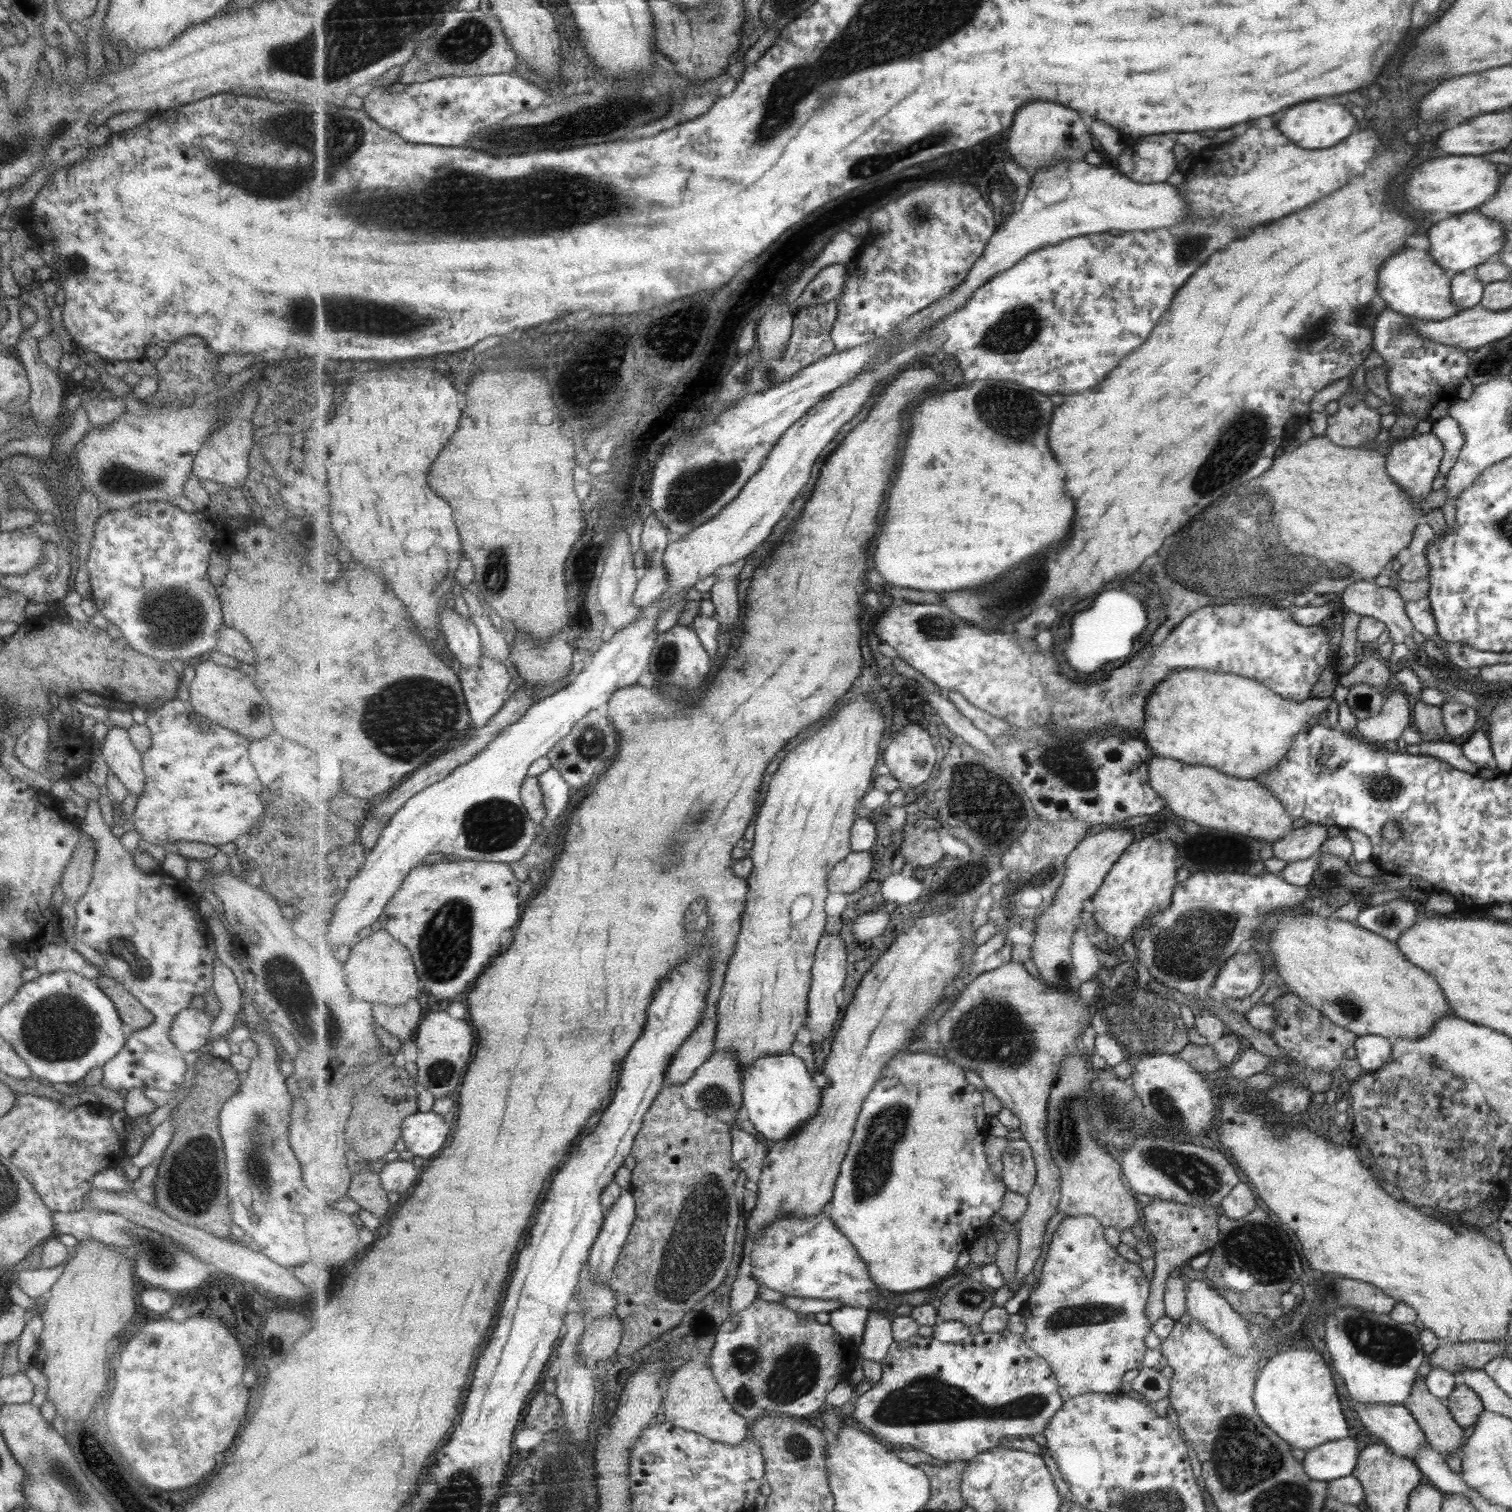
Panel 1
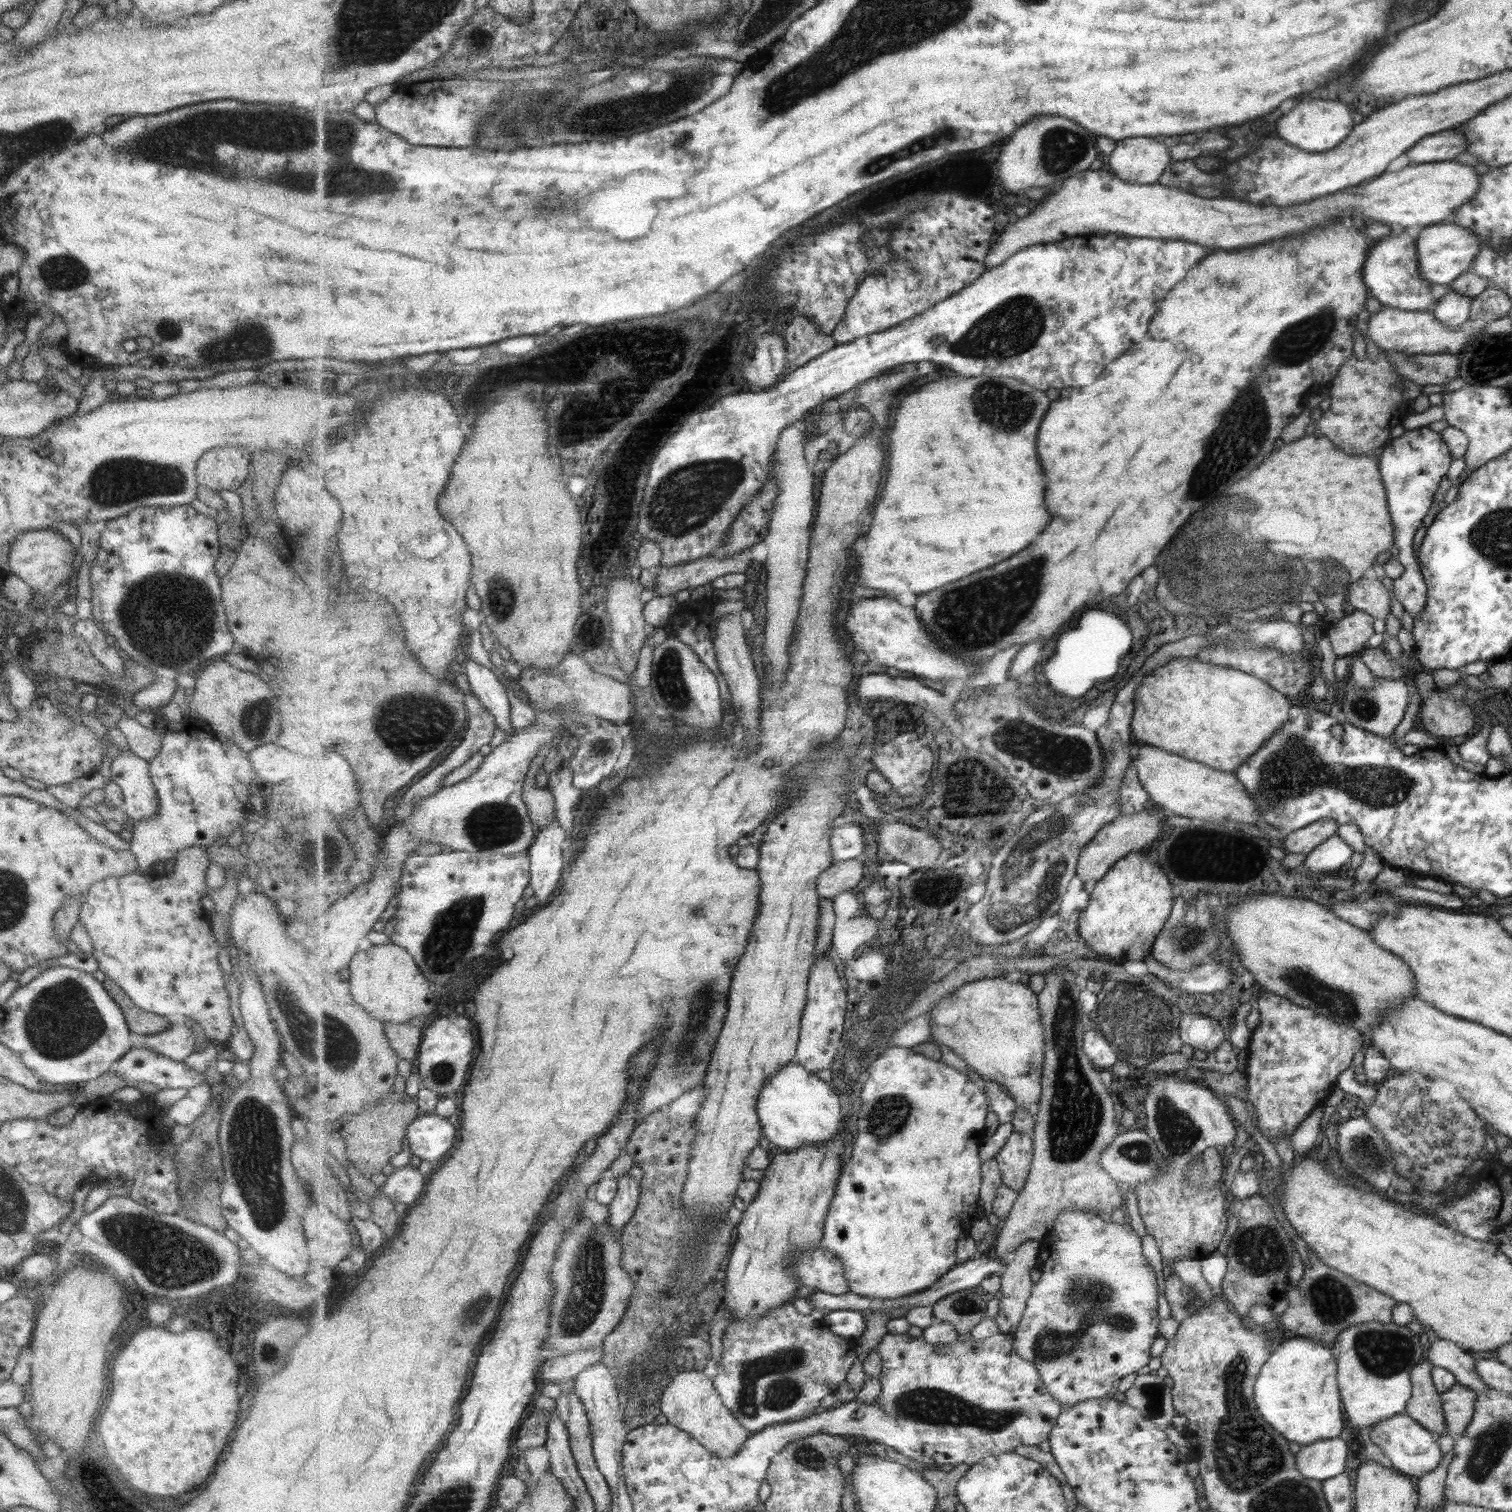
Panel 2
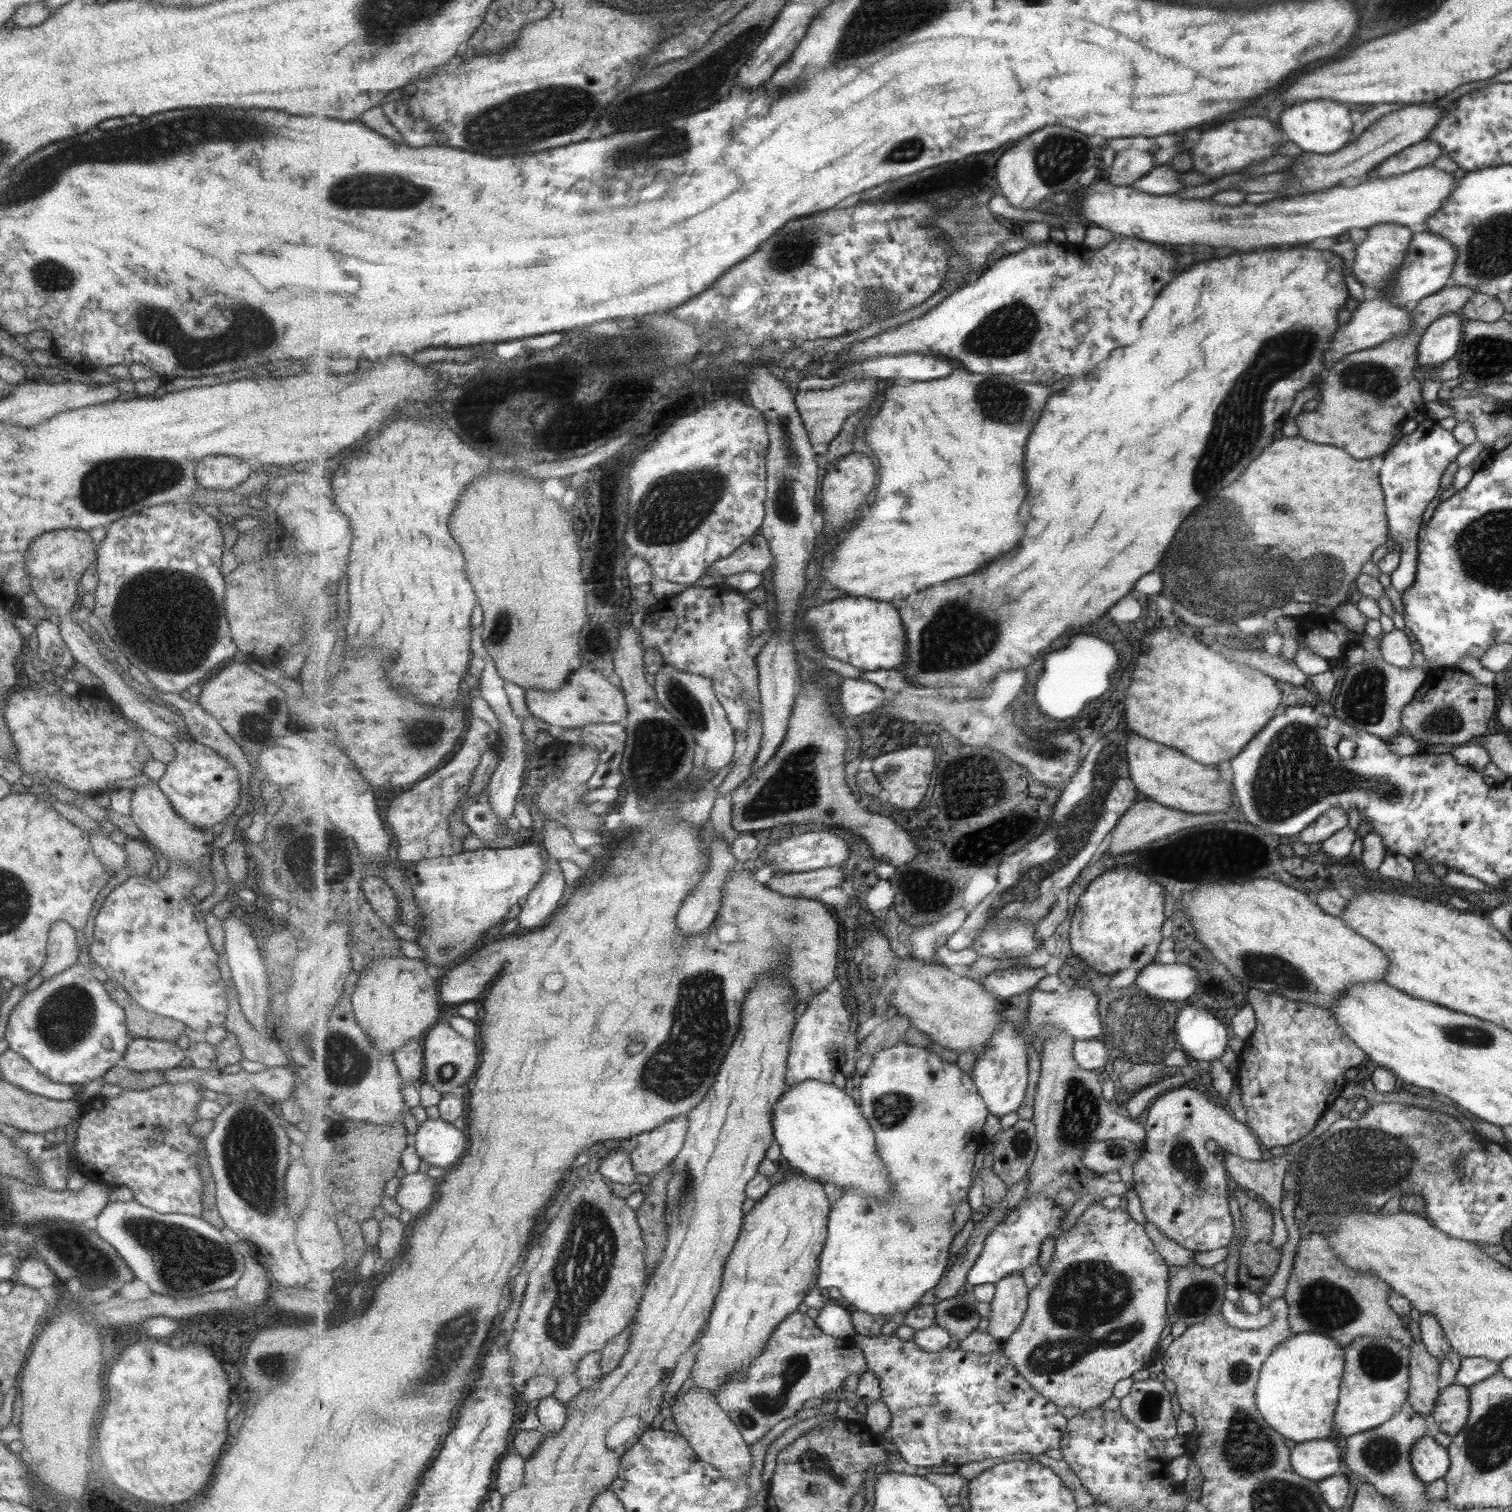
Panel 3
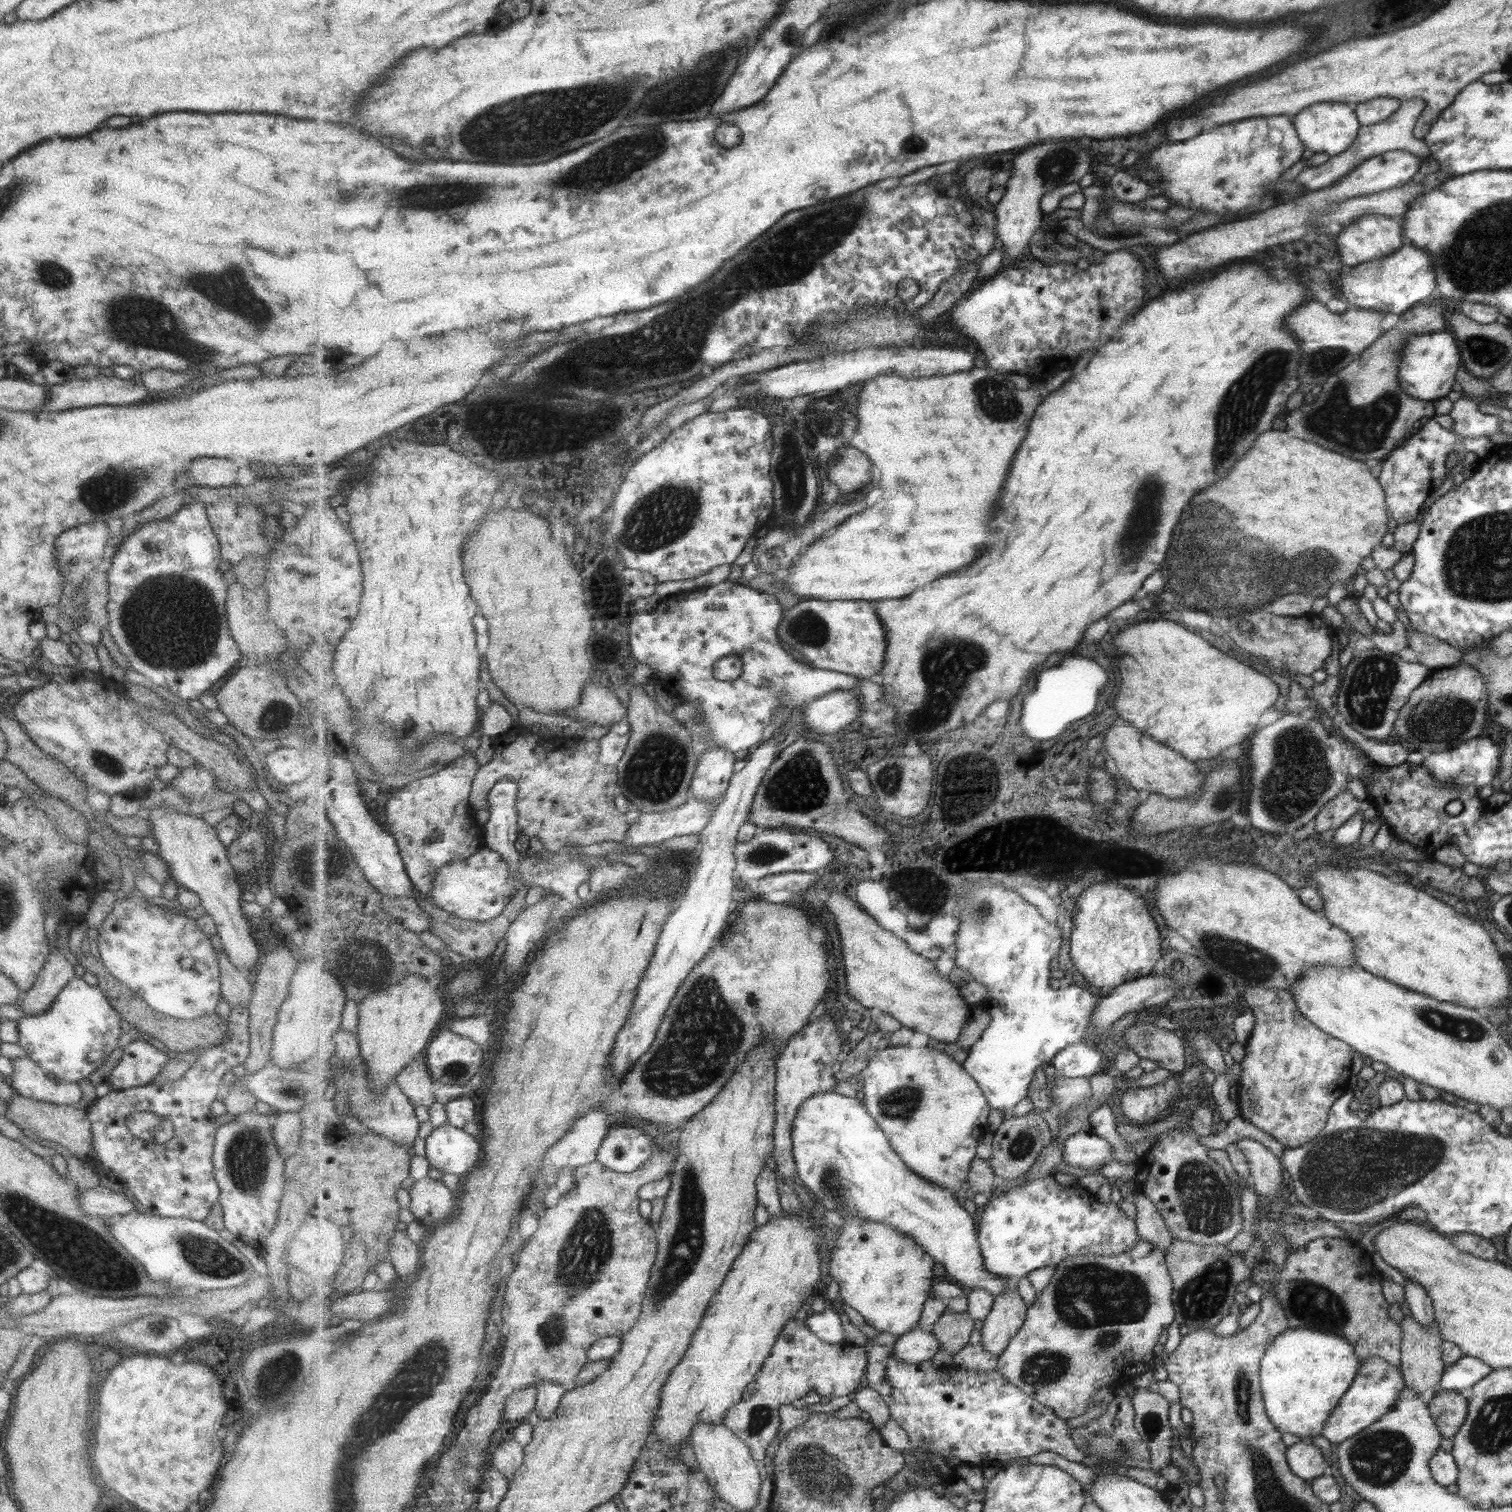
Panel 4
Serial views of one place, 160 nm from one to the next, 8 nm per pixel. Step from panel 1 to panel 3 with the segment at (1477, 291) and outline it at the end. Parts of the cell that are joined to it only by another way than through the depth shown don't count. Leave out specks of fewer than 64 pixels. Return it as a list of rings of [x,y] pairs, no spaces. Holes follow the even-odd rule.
[[[1447,313],[1435,319],[1420,336],[1415,367],[1429,370],[1451,358],[1462,340],[1461,329],[1457,314]]]

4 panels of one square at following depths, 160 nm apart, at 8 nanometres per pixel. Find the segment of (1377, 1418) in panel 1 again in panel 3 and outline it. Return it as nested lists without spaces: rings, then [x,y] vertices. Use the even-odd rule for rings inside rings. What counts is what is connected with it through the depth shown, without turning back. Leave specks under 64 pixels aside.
[[[1423,1435],[1411,1444],[1409,1450],[1411,1470],[1421,1482],[1433,1482],[1441,1478],[1449,1468],[1448,1450]]]

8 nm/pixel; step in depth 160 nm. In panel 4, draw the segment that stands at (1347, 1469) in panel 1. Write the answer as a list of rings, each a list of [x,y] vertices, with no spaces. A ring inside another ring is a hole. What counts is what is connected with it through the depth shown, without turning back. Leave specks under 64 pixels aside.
[[[1307,1440],[1288,1446],[1286,1458],[1293,1473],[1306,1481],[1332,1473],[1332,1467],[1322,1450]]]

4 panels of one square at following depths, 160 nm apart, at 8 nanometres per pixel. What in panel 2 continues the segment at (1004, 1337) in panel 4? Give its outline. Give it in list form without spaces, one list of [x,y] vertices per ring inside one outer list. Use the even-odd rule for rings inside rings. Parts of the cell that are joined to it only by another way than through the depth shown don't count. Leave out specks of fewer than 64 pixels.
[[[1040,1240],[1025,1241],[1001,1272],[1002,1290],[998,1296],[999,1311],[995,1315],[1001,1333],[1014,1334],[1023,1320],[1036,1285],[1031,1278],[1031,1270],[1039,1265],[1042,1249]]]

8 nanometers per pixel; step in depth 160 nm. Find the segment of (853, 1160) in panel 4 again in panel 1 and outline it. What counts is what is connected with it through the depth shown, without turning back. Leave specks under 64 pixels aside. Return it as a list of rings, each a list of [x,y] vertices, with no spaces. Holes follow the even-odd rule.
[[[794,1053],[770,1054],[751,1063],[742,1080],[744,1111],[756,1130],[769,1141],[789,1140],[819,1114],[823,1090],[815,1086],[804,1058]]]

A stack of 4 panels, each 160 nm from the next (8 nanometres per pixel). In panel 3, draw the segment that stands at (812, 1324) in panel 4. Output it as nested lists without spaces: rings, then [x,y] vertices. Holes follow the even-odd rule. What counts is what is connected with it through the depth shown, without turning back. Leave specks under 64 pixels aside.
[[[827,1304],[815,1320],[825,1334],[835,1338],[853,1337],[857,1335],[857,1329],[851,1320],[850,1310],[848,1305]]]

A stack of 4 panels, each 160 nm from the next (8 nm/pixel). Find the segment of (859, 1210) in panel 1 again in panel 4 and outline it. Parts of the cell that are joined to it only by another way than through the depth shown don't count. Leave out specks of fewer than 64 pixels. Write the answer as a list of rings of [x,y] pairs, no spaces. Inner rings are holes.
[[[906,1046],[889,1047],[879,1051],[869,1066],[863,1070],[863,1102],[869,1115],[882,1127],[891,1140],[891,1148],[907,1162],[907,1166],[933,1184],[947,1190],[959,1188],[970,1177],[971,1167],[977,1157],[979,1141],[990,1131],[991,1104],[983,1089],[966,1067],[951,1055],[928,1046],[915,1048]],[[849,1218],[839,1229],[838,1239],[828,1256],[825,1281],[833,1279],[838,1283],[839,1296],[843,1302],[858,1310],[868,1324],[876,1328],[875,1332],[889,1332],[899,1336],[899,1339],[919,1328],[925,1303],[930,1299],[935,1286],[935,1263],[936,1260],[916,1240],[911,1240],[909,1235],[894,1226],[865,1218]]]

